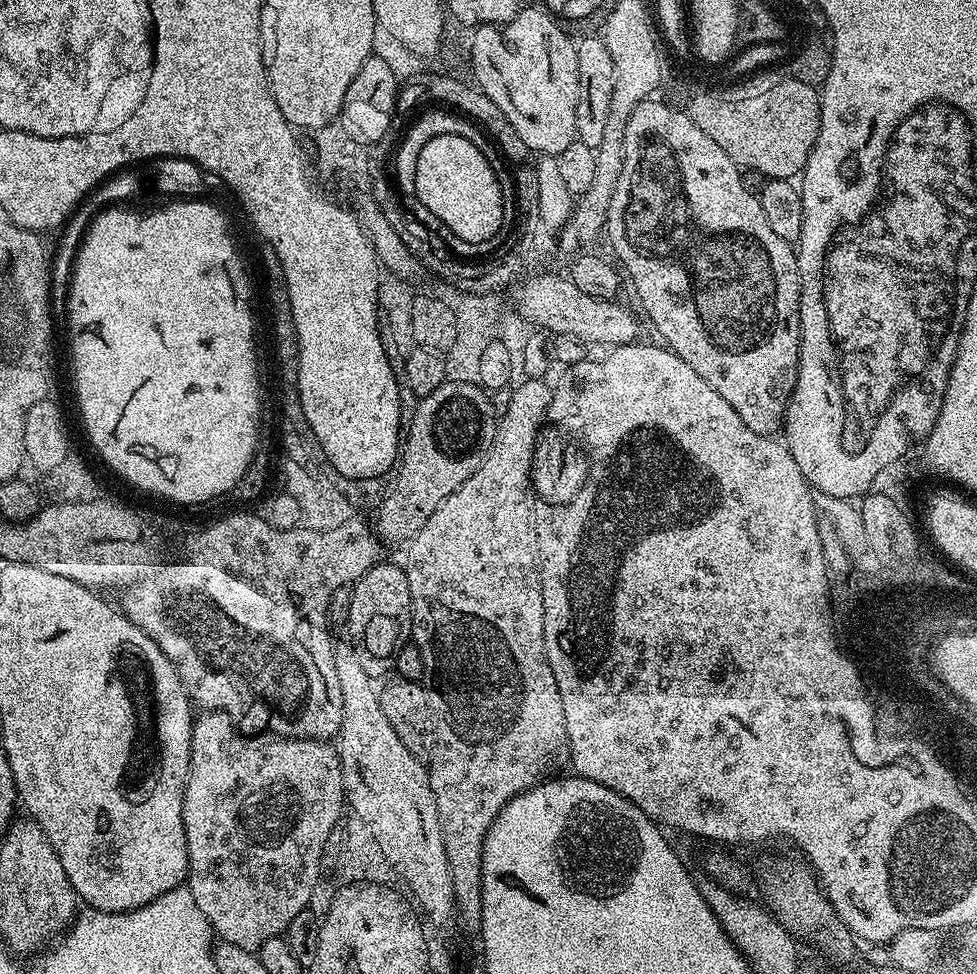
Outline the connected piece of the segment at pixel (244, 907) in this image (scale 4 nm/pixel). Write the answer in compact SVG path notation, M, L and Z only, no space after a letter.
M205 711L195 717L192 726L188 781L182 798L182 822L186 830L186 850L188 851L186 887L190 890L190 894L194 894L194 902L198 902L198 910L206 914L213 933L223 943L242 946L242 950L247 952L256 952L262 946L262 942L266 942L266 938L284 936L287 933L290 922L294 922L296 909L304 904L316 879L317 856L320 853L321 840L324 840L324 836L332 827L332 821L336 819L339 802L345 799L344 793L340 791L340 779L343 778L342 766L336 766L339 761L339 757L332 756L323 740L295 740L271 734L245 736L243 732L236 729L236 723L224 712Z

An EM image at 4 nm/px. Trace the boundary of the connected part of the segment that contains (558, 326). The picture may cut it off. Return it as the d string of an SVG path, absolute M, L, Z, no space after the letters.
M540 280L540 283L528 288L524 297L528 313L534 316L540 323L548 324L544 331L557 332L558 334L574 334L584 344L606 344L605 347L613 348L618 345L631 344L637 339L636 320L623 308L616 304L615 299L600 300L598 297L590 297L578 288L571 288L568 284L557 280Z

